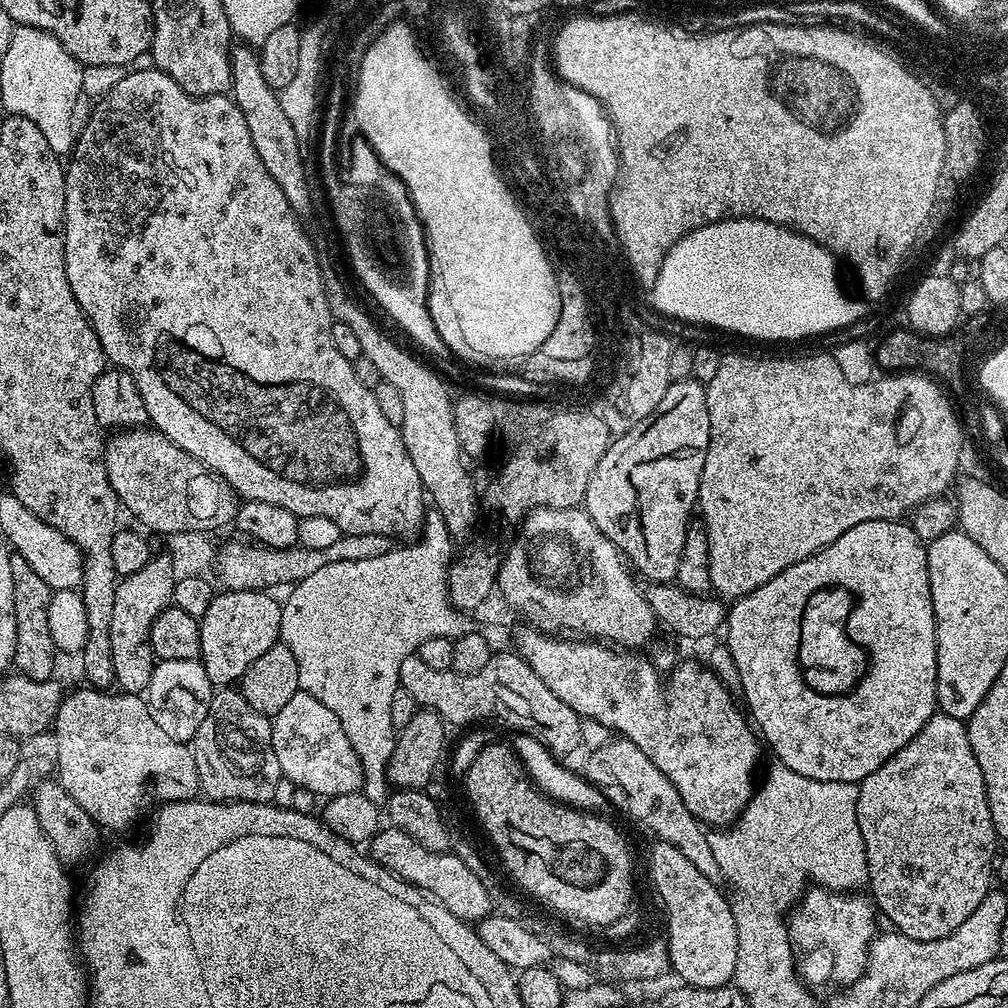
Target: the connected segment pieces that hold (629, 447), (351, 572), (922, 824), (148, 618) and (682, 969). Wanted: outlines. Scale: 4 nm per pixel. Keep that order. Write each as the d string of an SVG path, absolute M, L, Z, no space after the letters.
M695 378L684 380L673 380L671 386L666 390L662 402L658 402L658 406L654 406L654 410L646 418L642 418L642 422L638 422L629 430L629 432L621 432L609 443L608 448L602 454L593 470L589 484L586 486L582 507L588 513L588 517L594 522L594 526L598 526L598 530L602 530L602 534L606 534L606 538L610 538L610 542L619 550L631 565L633 569L644 575L645 581L675 581L676 571L678 570L678 560L682 556L682 546L686 540L687 530L694 516L694 509L697 507L700 499L700 479L702 478L702 470L706 462L706 450L710 442L710 414L706 406L706 394L704 393L705 385L701 384Z
M429 507L425 511L422 525L423 532L424 540L410 545L409 548L396 548L393 552L384 552L381 556L364 556L361 560L333 558L326 566L322 566L322 570L317 570L315 574L310 574L310 578L306 578L295 585L289 591L292 593L289 594L288 601L285 599L282 604L280 640L289 648L298 664L299 691L309 692L311 696L318 698L318 702L322 702L322 706L330 706L330 710L334 710L338 722L342 722L342 730L346 730L346 738L350 738L350 746L354 746L354 750L358 754L358 762L364 771L363 794L366 798L370 798L370 802L374 802L378 806L387 805L390 795L390 785L386 778L386 772L390 756L394 753L398 735L397 725L393 724L390 718L390 702L394 702L394 694L400 687L402 662L406 662L406 658L413 655L416 647L422 642L426 642L426 638L455 638L461 636L464 632L473 631L474 628L471 620L473 617L457 609L448 596L448 570L454 561L454 554L452 554L454 541L450 530L446 530L446 522L442 522L442 514L437 508Z
M943 714L931 716L918 730L918 734L898 754L891 756L874 774L870 774L865 780L860 781L858 790L858 802L856 803L856 813L858 814L858 830L862 834L862 842L866 850L866 862L868 863L867 887L872 888L871 899L875 907L889 920L891 927L900 932L903 936L909 936L915 940L930 940L946 938L954 930L958 930L962 922L969 918L974 910L978 909L978 904L985 898L994 882L994 861L996 856L996 844L998 837L994 830L994 822L990 818L990 806L988 805L988 791L982 778L982 766L978 766L978 758L974 758L974 750L970 746L967 723L958 718L950 718Z
M168 554L153 555L151 560L142 566L142 570L134 570L134 574L123 577L117 583L114 590L114 614L110 617L110 654L114 654L114 674L116 684L125 693L144 694L147 693L148 684L151 682L151 675L154 674L158 657L152 649L152 627L154 622L172 604L172 595L176 579L172 576L171 558Z
M653 843L652 884L668 911L668 953L671 971L681 976L685 985L721 988L733 983L734 962L738 962L738 930L732 905L717 885L711 884L674 846Z

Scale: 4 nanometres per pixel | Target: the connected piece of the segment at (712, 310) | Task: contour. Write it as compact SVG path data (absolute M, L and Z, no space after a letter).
M751 218L720 220L687 232L664 255L658 278L650 286L652 304L664 316L693 320L696 324L709 324L712 328L725 328L728 332L753 336L756 340L819 337L836 328L846 327L865 315L865 301L851 300L840 289L835 263L837 261L827 248L815 244L799 232L793 232L791 228Z

